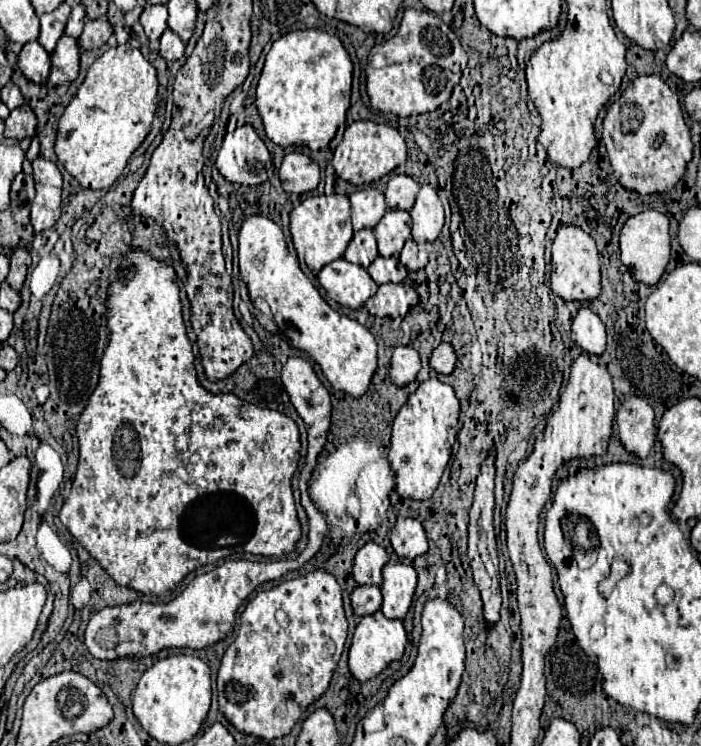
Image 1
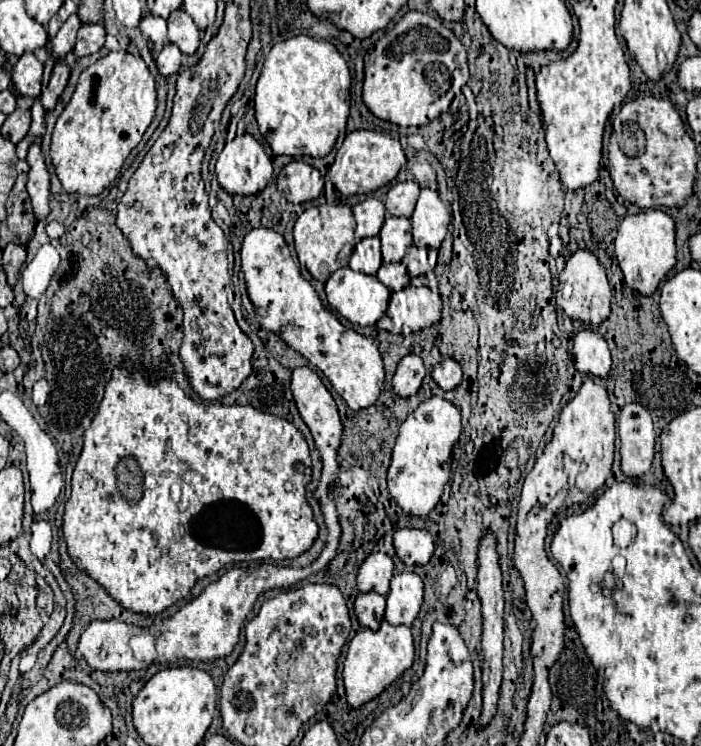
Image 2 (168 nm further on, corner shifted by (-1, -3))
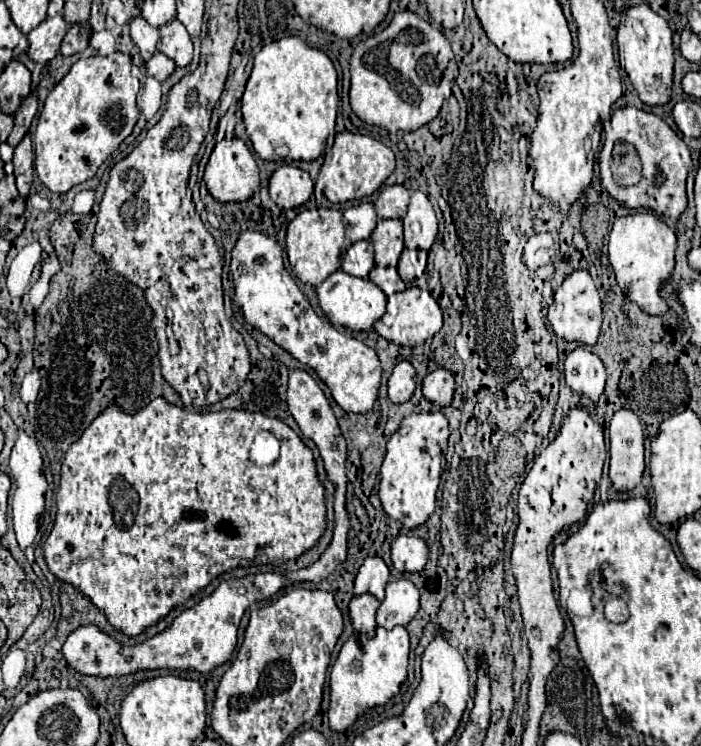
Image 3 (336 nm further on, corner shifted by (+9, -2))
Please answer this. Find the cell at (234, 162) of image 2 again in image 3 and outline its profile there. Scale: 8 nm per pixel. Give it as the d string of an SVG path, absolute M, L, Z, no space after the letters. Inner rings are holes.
M240 138L222 140L216 144L216 148L206 164L204 182L206 182L206 188L214 200L218 200L218 202L244 202L252 194L258 192L258 186L260 186L258 164L256 164L252 152L248 150L248 146Z

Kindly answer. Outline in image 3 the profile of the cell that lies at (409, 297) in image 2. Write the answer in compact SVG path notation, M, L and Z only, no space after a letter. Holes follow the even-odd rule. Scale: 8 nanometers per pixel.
M408 288L400 294L392 294L388 298L386 314L374 324L374 330L382 338L386 338L388 342L394 342L396 346L410 346L410 348L424 344L440 328L442 328L442 310L430 292L420 288Z

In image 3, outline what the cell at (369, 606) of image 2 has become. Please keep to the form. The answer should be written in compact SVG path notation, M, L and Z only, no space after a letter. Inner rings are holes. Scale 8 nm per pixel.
M372 594L354 596L350 600L350 618L356 632L372 638L376 632L376 610L380 602Z

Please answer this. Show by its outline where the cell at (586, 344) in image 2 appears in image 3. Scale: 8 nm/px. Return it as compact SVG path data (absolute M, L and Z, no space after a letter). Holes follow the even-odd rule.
M576 348L566 358L564 374L566 374L566 384L570 386L572 392L598 404L598 400L604 392L606 370L604 370L602 360L596 354L592 354L590 350L584 350L584 348Z

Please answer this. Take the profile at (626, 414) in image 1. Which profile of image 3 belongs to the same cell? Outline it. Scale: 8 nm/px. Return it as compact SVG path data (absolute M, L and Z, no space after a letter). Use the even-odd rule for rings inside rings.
M622 408L610 420L610 482L618 492L634 490L644 472L644 434L638 416Z

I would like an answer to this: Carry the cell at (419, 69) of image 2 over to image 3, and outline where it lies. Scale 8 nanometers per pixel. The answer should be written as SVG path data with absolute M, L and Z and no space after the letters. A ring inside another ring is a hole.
M396 12L392 22L380 32L362 40L350 56L350 104L352 112L366 124L380 126L392 134L406 134L434 120L442 108L442 102L450 96L452 84L458 76L454 52L446 36L412 12Z

